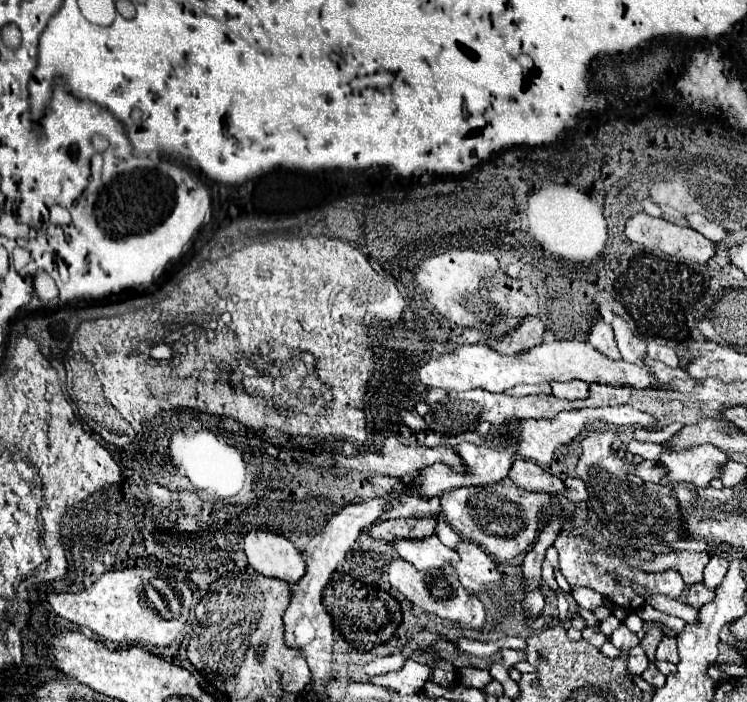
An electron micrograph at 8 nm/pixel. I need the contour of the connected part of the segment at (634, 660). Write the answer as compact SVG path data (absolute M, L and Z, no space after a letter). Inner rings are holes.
M639 645L629 651L629 655L627 655L627 675L631 679L639 677L647 669L647 665L649 665L649 661L647 661L647 657L645 657L645 653Z

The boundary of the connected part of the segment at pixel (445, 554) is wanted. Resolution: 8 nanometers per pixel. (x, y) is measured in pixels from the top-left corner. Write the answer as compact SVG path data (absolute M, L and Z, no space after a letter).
M427 537L427 539L401 539L395 541L395 549L401 555L401 559L413 563L419 571L429 569L445 569L453 563L459 563L459 555L445 547L439 537Z

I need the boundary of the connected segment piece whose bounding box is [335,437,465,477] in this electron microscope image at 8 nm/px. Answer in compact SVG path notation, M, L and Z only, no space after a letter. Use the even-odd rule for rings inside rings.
M389 437L385 441L385 445L379 451L367 451L367 453L357 453L353 457L345 457L345 455L337 455L335 463L339 467L339 473L347 471L369 471L369 473L379 473L379 475L389 475L389 477L405 477L405 475L417 475L423 467L429 467L433 463L445 463L447 467L463 473L465 471L465 463L459 457L459 453L453 447L407 447L403 443L399 443L395 437Z

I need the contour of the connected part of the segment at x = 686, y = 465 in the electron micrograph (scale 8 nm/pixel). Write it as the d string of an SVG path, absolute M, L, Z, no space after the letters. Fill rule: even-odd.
M699 445L681 453L665 451L659 459L667 467L667 477L661 481L661 485L689 481L697 487L707 487L711 479L721 477L721 469L729 459L731 457L727 453L713 445Z

